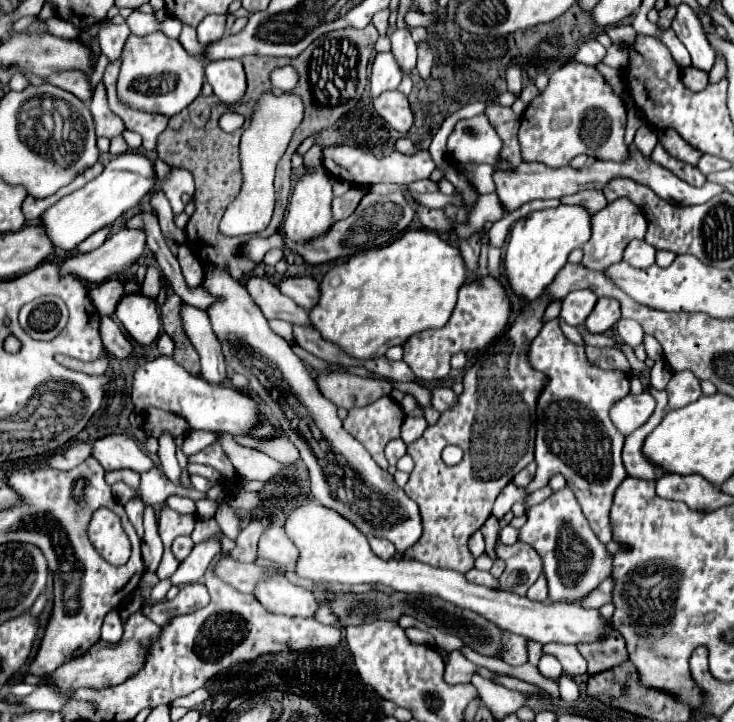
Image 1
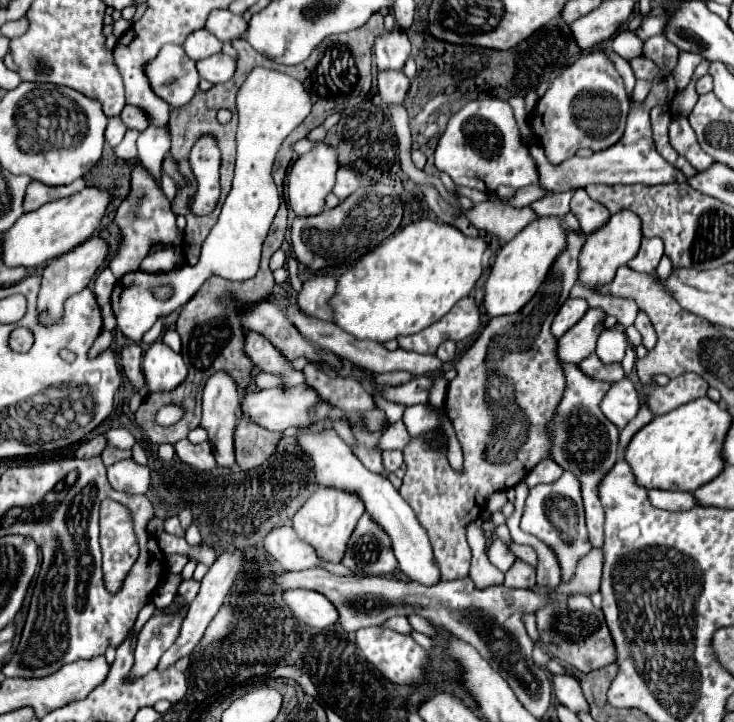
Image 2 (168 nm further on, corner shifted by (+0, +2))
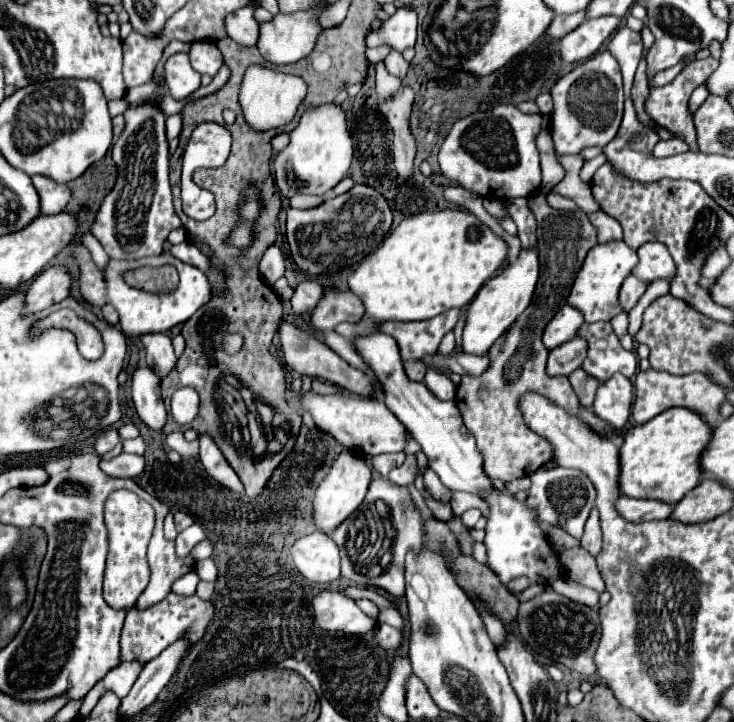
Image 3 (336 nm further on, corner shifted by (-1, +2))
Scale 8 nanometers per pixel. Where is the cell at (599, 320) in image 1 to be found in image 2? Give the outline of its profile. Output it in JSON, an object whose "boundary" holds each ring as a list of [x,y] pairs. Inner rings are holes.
{"boundary":[[[588,308],[584,318],[558,340],[558,358],[578,364],[590,356],[594,352],[598,334],[604,330],[602,318],[606,318],[602,308]]]}

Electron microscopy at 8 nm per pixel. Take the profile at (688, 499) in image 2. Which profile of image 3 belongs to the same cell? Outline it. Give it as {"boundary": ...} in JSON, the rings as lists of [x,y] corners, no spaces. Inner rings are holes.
{"boundary":[[[621,496],[615,502],[617,512],[627,520],[627,522],[645,522],[645,520],[665,520],[671,516],[673,506],[659,502],[659,500],[635,500]]]}

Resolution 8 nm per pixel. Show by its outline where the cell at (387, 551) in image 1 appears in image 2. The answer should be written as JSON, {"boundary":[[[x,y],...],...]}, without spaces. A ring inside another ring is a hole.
{"boundary":[[[368,514],[360,518],[350,538],[344,566],[348,566],[356,576],[384,576],[398,568],[390,538],[386,538],[386,532],[378,528]]]}

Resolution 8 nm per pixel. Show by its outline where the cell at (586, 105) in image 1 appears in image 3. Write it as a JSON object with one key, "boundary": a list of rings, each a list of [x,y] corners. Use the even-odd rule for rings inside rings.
{"boundary":[[[601,50],[569,74],[565,74],[551,88],[555,112],[551,118],[555,152],[561,154],[579,154],[587,146],[605,146],[611,142],[619,130],[623,118],[623,82],[617,60],[609,50]]]}

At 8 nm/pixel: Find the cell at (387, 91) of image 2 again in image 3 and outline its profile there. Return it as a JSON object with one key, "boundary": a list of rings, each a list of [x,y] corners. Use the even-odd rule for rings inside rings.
{"boundary":[[[391,50],[391,54],[385,58],[385,66],[387,66],[387,70],[391,74],[395,74],[399,78],[405,78],[407,68],[409,68],[409,62],[397,50]]]}

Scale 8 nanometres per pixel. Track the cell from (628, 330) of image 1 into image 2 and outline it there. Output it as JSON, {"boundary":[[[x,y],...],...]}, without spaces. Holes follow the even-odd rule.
{"boundary":[[[574,286],[570,296],[582,296],[588,300],[590,306],[600,306],[606,314],[616,316],[620,328],[628,328],[634,324],[638,316],[638,306],[634,300],[628,298],[616,298],[616,296],[604,296],[604,294],[594,294],[592,290],[582,290],[582,286]]]}

